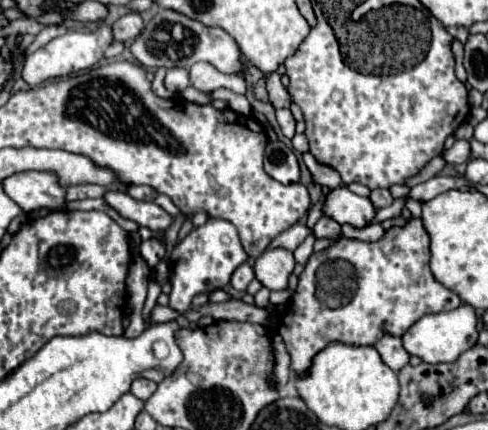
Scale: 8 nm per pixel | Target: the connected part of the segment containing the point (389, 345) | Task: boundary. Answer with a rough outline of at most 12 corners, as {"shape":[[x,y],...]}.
{"shape":[[386,333],[374,347],[390,369],[400,371],[410,355],[402,337]]}

